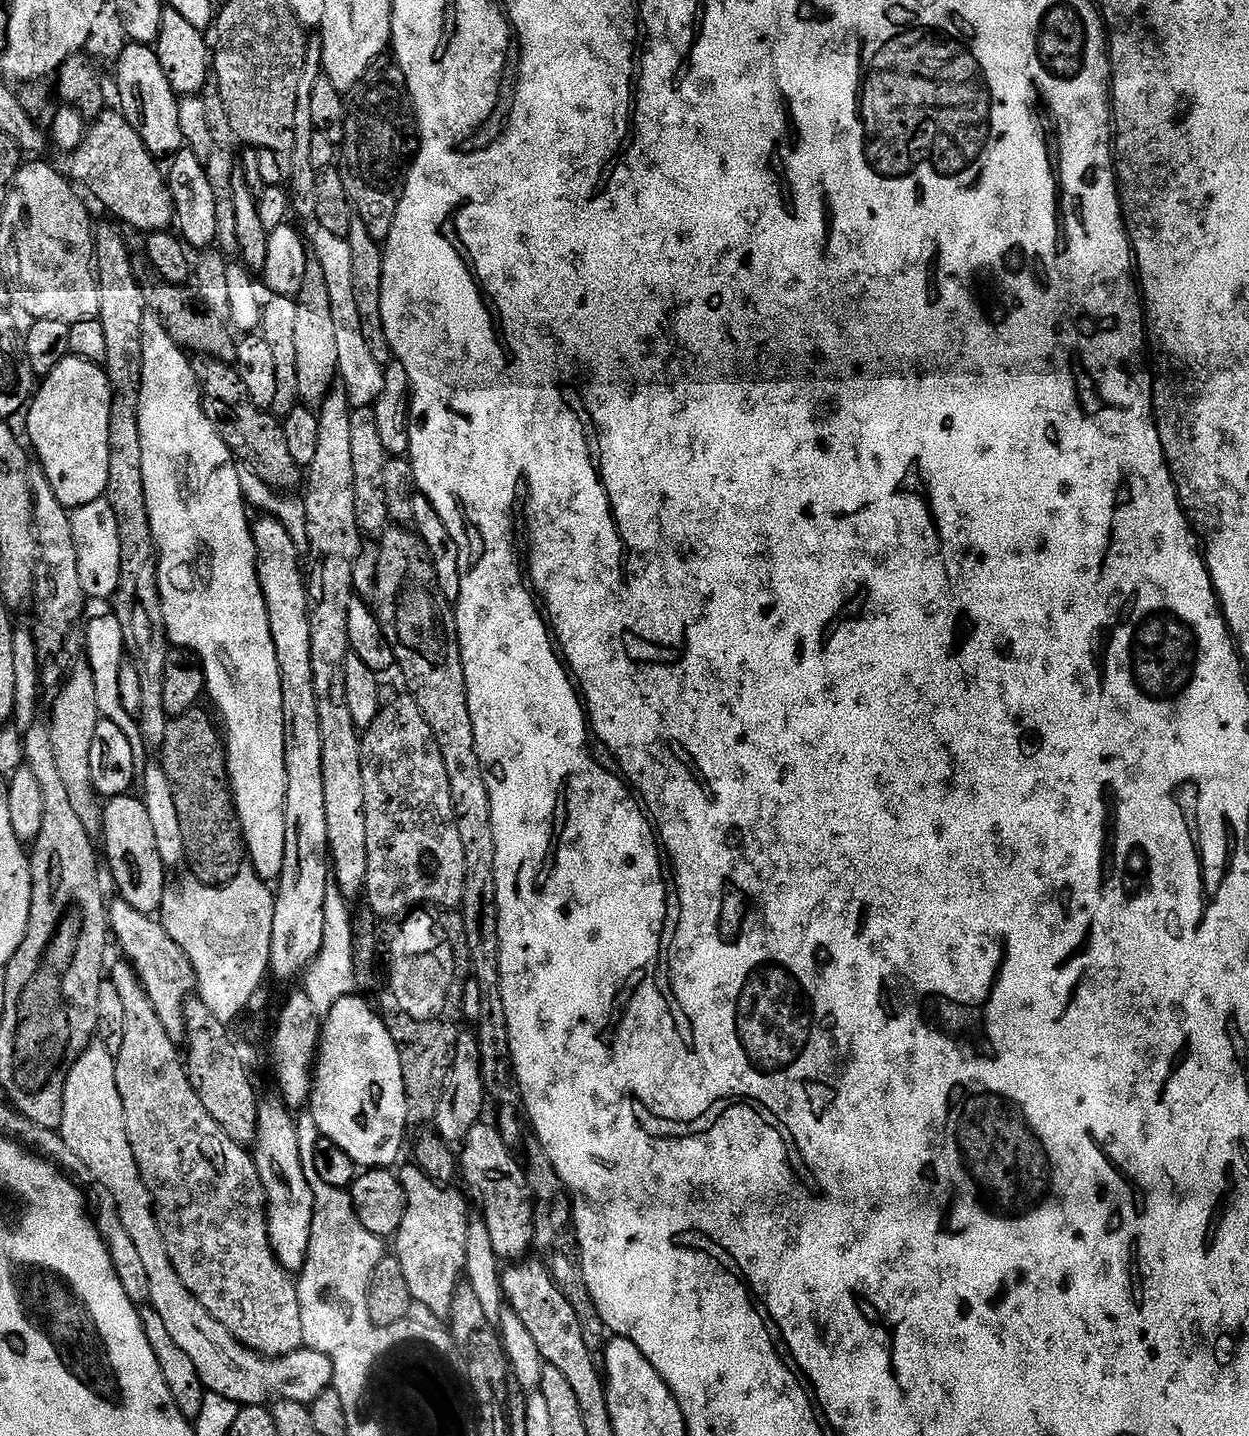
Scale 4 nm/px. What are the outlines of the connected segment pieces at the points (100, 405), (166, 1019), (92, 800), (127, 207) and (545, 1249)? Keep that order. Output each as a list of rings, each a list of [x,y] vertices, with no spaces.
[[[71,354],[62,362],[58,362],[58,366],[55,368],[55,370],[53,370],[50,373],[50,375],[43,377],[41,384],[44,384],[44,385],[42,385],[41,388],[39,385],[38,391],[35,393],[35,395],[31,397],[30,407],[27,409],[27,412],[29,411],[28,412],[28,440],[29,441],[27,440],[27,443],[30,445],[30,448],[31,448],[30,443],[32,443],[33,449],[31,448],[31,451],[34,453],[34,456],[35,456],[34,451],[36,451],[36,456],[38,459],[40,459],[40,460],[37,460],[38,466],[46,474],[46,478],[50,482],[50,490],[54,490],[54,498],[58,498],[58,502],[60,502],[64,508],[69,509],[69,510],[75,510],[75,509],[81,508],[82,506],[86,506],[90,502],[94,502],[95,500],[101,499],[101,497],[103,497],[105,493],[107,493],[108,491],[108,478],[110,476],[110,406],[112,405],[112,387],[110,386],[110,382],[108,381],[108,373],[107,371],[105,371],[103,367],[101,367],[101,365],[91,364],[91,362],[82,359],[82,357],[73,356]]]
[[[113,900],[108,904],[108,926],[115,943],[117,940],[124,951],[123,959],[138,974],[140,984],[146,990],[154,1006],[154,1014],[158,1014],[158,1022],[162,1022],[166,1034],[177,1042],[187,1041],[189,1031],[184,1021],[184,1003],[197,991],[191,960],[170,938],[155,915],[134,910],[125,900]]]
[[[80,662],[69,674],[68,681],[61,686],[52,704],[52,720],[49,719],[47,725],[50,746],[54,746],[54,763],[66,786],[66,795],[70,797],[71,806],[79,820],[90,833],[95,833],[102,824],[102,800],[96,794],[94,778],[90,774],[90,746],[94,743],[94,730],[98,730],[101,718],[91,668],[88,663]]]
[[[103,112],[85,131],[83,142],[71,153],[69,160],[72,160],[68,164],[71,179],[77,185],[85,184],[93,198],[121,220],[121,225],[129,224],[143,234],[167,233],[173,227],[176,207],[172,204],[165,173],[146,150],[142,138],[138,138],[134,126],[126,122],[123,112]]]
[[[528,1134],[528,1137],[525,1138],[524,1152],[528,1155],[528,1160],[526,1159],[528,1185],[532,1187],[533,1197],[539,1201],[536,1204],[535,1251],[542,1257],[546,1270],[554,1278],[558,1290],[562,1290],[566,1302],[570,1302],[574,1314],[578,1314],[578,1322],[582,1326],[582,1338],[586,1342],[586,1350],[590,1350],[592,1356],[599,1357],[604,1351],[606,1329],[598,1314],[598,1306],[594,1306],[594,1298],[590,1298],[590,1290],[586,1286],[584,1275],[580,1269],[580,1254],[572,1222],[572,1205],[568,1202],[552,1204],[559,1198],[560,1192],[562,1193],[560,1176],[554,1170],[542,1142],[536,1135]]]

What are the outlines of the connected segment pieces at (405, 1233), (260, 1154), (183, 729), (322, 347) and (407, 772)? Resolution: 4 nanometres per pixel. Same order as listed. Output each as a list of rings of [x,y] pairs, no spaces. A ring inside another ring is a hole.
[[[420,1167],[399,1169],[400,1185],[404,1187],[406,1210],[402,1214],[402,1226],[396,1231],[394,1237],[394,1255],[402,1262],[402,1274],[406,1274],[406,1286],[410,1287],[413,1301],[428,1306],[431,1312],[447,1319],[450,1314],[451,1302],[455,1288],[465,1275],[466,1268],[466,1238],[470,1221],[468,1204],[464,1201],[462,1193],[456,1186],[445,1186],[436,1183],[423,1172]]]
[[[279,1095],[263,1097],[256,1112],[254,1159],[264,1183],[264,1202],[268,1205],[268,1237],[278,1262],[289,1274],[299,1274],[307,1260],[310,1244],[315,1195],[312,1180],[304,1173],[299,1146],[302,1137],[296,1133],[293,1113]]]
[[[195,706],[163,725],[164,741],[158,750],[158,760],[164,766],[170,790],[174,790],[174,806],[178,806],[178,822],[182,822],[186,868],[193,872],[196,882],[221,888],[231,883],[246,864],[246,849],[244,831],[232,803],[222,732],[213,717],[208,717],[201,708]]]
[[[311,248],[306,252],[305,281],[299,291],[296,301],[297,319],[294,329],[294,350],[297,351],[297,401],[305,407],[318,408],[330,388],[333,387],[339,373],[338,342],[335,340],[335,325],[330,309],[330,292],[326,287],[326,276],[322,264],[318,261],[317,254]]]
[[[403,695],[381,707],[360,741],[368,851],[368,873],[364,876],[364,884],[368,887],[366,904],[380,918],[400,918],[421,906],[432,906],[428,904],[459,909],[464,903],[466,886],[466,857],[462,855],[462,838],[454,822],[446,762],[442,762],[438,742],[418,702],[411,695]]]

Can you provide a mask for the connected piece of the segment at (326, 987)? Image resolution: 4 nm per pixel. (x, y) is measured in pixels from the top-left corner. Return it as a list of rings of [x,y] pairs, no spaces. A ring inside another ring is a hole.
[[[330,886],[326,890],[326,906],[324,907],[324,929],[322,930],[322,950],[313,958],[312,963],[308,965],[308,971],[303,973],[302,990],[310,998],[310,1004],[314,1007],[316,1015],[320,1018],[326,1016],[333,1008],[334,1002],[342,998],[353,995],[357,991],[358,981],[354,974],[354,938],[352,937],[352,918],[353,913],[348,912],[348,904],[344,901],[342,893],[336,889],[336,886]]]

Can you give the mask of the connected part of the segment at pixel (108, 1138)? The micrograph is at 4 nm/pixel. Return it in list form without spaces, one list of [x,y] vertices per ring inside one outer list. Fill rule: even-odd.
[[[89,1044],[78,1062],[74,1062],[74,1066],[68,1071],[62,1098],[62,1122],[58,1131],[70,1150],[78,1154],[83,1171],[88,1171],[116,1203],[118,1218],[122,1218],[122,1226],[126,1234],[130,1234],[138,1255],[142,1258],[142,1266],[146,1266],[146,1278],[150,1282],[150,1298],[147,1303],[158,1314],[158,1318],[162,1318],[170,1338],[174,1338],[175,1344],[194,1361],[198,1378],[202,1378],[207,1391],[222,1394],[222,1398],[236,1406],[264,1406],[269,1403],[268,1396],[311,1406],[318,1397],[333,1387],[332,1363],[327,1355],[318,1354],[313,1348],[303,1347],[279,1358],[260,1356],[236,1340],[234,1334],[230,1334],[230,1330],[226,1330],[226,1326],[222,1326],[222,1322],[218,1322],[218,1318],[214,1318],[210,1310],[206,1310],[206,1306],[202,1306],[202,1302],[198,1302],[198,1298],[190,1294],[190,1290],[186,1290],[182,1278],[178,1278],[178,1272],[170,1262],[170,1256],[166,1254],[165,1242],[152,1206],[152,1195],[140,1177],[140,1167],[130,1146],[130,1134],[126,1134],[126,1110],[122,1110],[122,1094],[118,1094],[116,1058],[111,1056],[104,1044]]]

